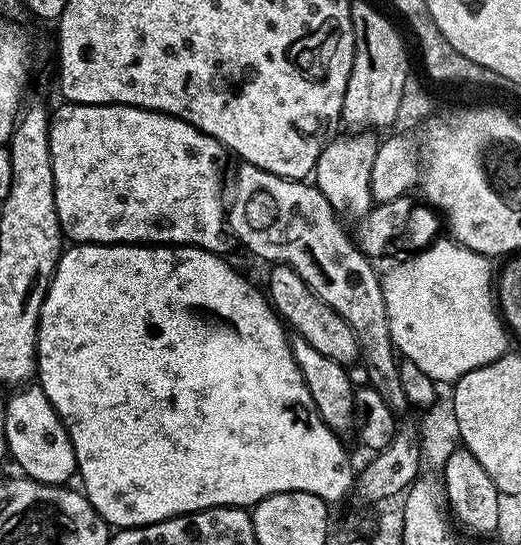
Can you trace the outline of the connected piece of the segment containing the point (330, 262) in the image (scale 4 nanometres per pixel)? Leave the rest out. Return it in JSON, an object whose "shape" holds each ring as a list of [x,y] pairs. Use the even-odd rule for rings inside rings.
{"shape":[[[241,163],[238,166],[233,173],[233,182],[227,185],[228,232],[236,240],[238,237],[255,256],[273,265],[294,269],[299,279],[311,287],[313,294],[345,320],[357,340],[370,388],[379,392],[394,416],[403,417],[411,406],[400,386],[399,357],[389,334],[381,277],[373,270],[374,262],[357,250],[356,241],[347,229],[345,233],[338,214],[334,213],[331,203],[327,203],[316,184],[305,179],[292,181],[271,175],[271,171],[263,171],[254,165]]]}

